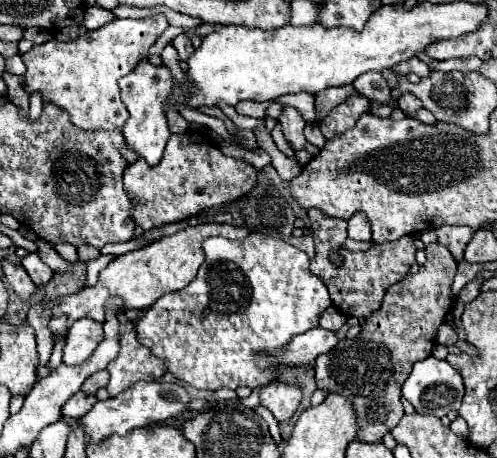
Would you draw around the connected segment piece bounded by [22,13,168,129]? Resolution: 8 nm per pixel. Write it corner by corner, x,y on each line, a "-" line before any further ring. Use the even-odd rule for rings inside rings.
166,15
146,19
114,19
100,29
86,31
72,41
48,41
34,45
22,55
26,63
26,91
40,91
44,101
66,109
72,123
80,129
116,129
128,119
126,105
120,99
118,79
134,71
138,61
168,29

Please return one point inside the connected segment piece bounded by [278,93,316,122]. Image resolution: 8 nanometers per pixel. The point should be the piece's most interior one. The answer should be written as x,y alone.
305,102

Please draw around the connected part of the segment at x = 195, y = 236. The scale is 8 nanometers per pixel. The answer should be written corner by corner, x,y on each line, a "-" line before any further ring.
202,223
194,227
186,227
170,237
164,237
160,241
154,241
138,251
120,255
108,263
106,269
100,271
98,283
94,287
86,287
74,295
64,295
58,299
50,299
42,303
44,309
52,311
52,319
66,315
68,317
68,327
80,319
80,317
90,317
98,323
104,323
104,313
106,313
106,301
110,297
122,297
124,305
122,311
130,309
148,309
156,299
160,299
166,293
172,293
176,289
186,287
196,277
198,267
204,261
204,251
202,251
202,241
214,235
226,237
226,239
244,239
250,231
244,227
234,227
228,223

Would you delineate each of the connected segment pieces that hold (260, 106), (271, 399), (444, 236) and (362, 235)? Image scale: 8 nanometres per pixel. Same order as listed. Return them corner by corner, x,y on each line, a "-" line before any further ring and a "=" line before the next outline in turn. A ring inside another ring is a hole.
242,101
235,106
237,113
254,118
265,118
265,112
270,102
256,103
253,101
=
272,381
260,391
260,403
272,411
276,421
288,421
290,415
296,411
300,397
302,393
298,387
280,381
=
444,225
444,227
438,227
436,229
438,243
444,245
444,247
448,247
456,261
462,259
464,247
472,239
470,235
474,235
474,233
476,233
476,229
466,227
466,225
=
356,213
348,219
348,237
354,241
370,241
372,233
370,233
370,223
364,215

